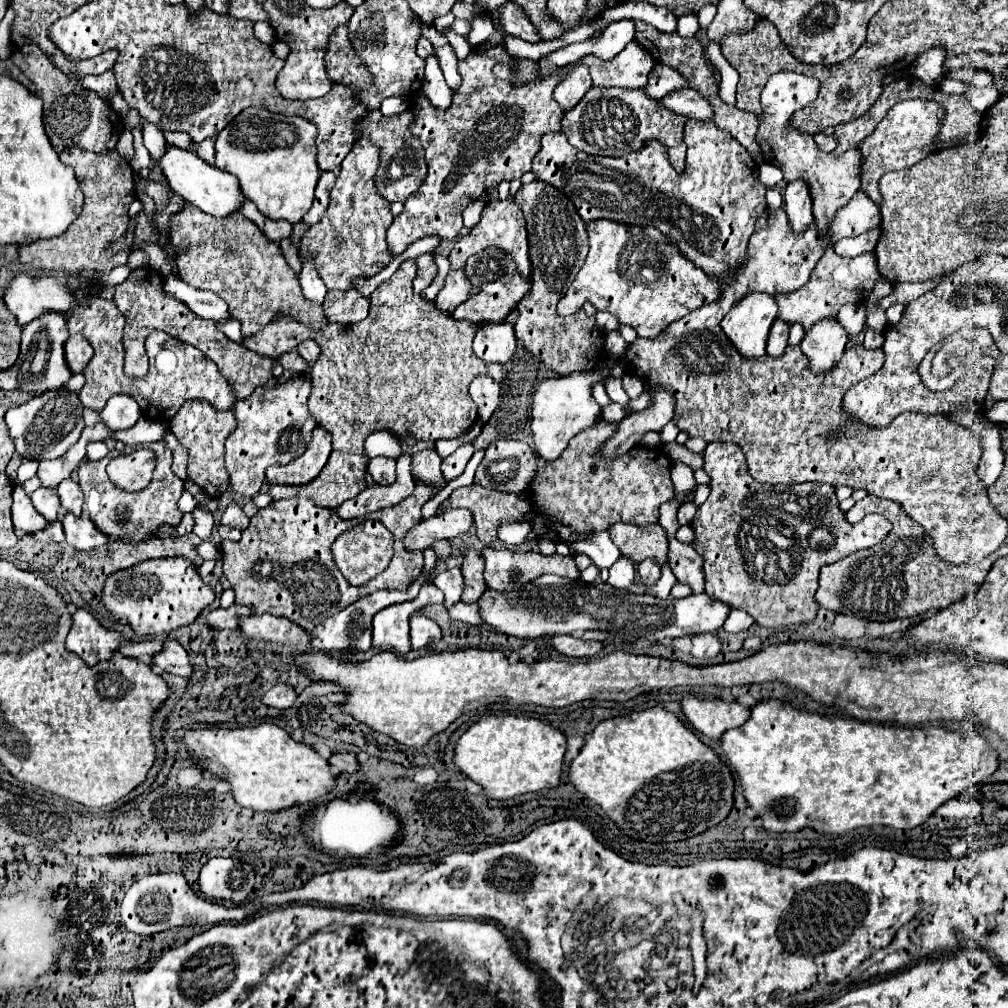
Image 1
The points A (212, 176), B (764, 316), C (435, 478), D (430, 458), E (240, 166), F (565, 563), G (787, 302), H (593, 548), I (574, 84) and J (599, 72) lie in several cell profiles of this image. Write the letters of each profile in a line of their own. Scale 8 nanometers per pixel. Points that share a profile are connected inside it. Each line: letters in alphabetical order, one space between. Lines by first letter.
A
B
C D
E
F
G
H
I
J

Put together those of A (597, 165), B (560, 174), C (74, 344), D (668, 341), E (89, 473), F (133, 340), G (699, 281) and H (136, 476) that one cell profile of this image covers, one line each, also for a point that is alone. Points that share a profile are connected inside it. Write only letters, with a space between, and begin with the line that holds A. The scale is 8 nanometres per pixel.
A B
C
D
E
F
G
H

